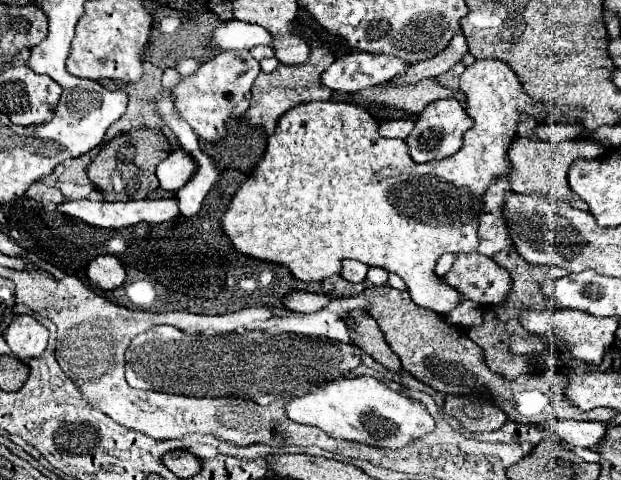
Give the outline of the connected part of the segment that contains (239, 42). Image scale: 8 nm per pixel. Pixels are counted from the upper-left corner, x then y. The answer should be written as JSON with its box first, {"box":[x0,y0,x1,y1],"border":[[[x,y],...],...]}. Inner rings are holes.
{"box":[204,19,272,61],"border":[[[230,19],[212,31],[210,43],[204,47],[204,61],[212,59],[218,49],[252,49],[256,45],[270,45],[272,37],[264,27]]]}

